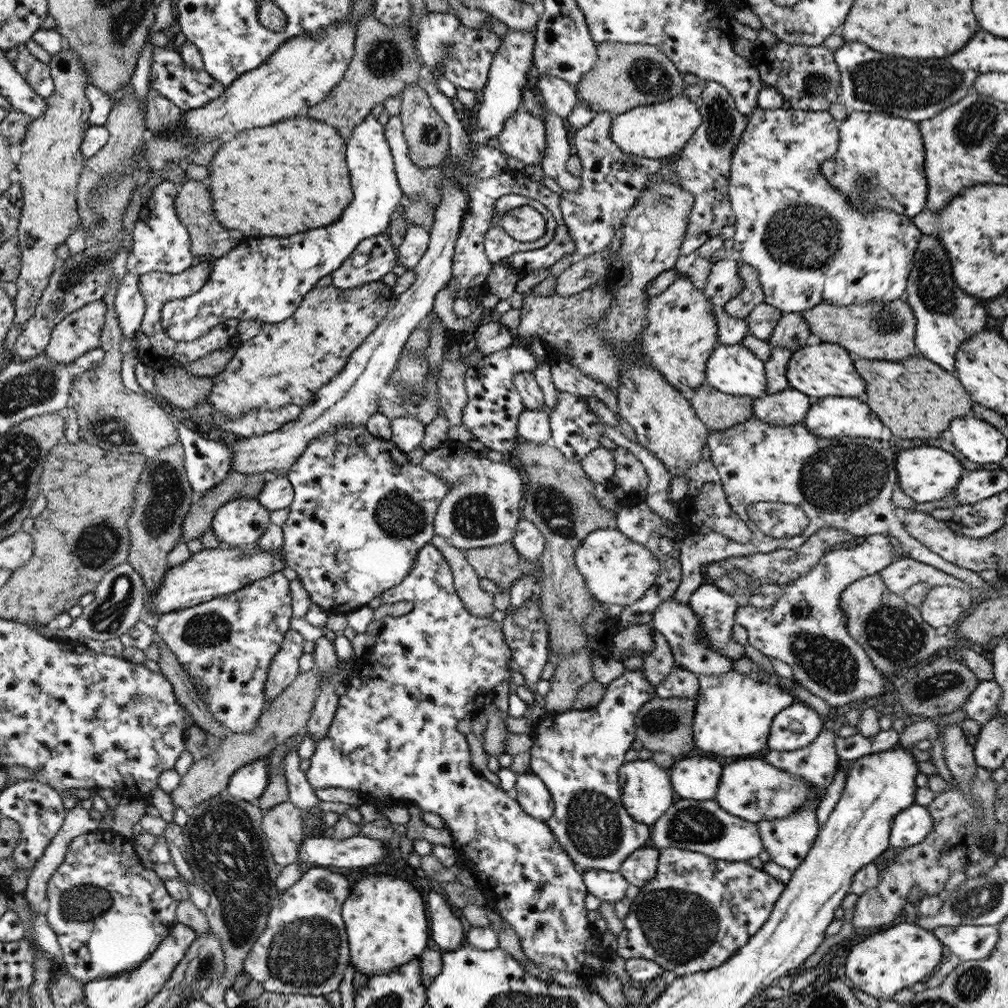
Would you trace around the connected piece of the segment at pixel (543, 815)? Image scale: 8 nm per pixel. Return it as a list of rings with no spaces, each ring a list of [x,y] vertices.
[[[528,771],[517,774],[516,788],[513,794],[520,806],[530,816],[546,821],[553,815],[554,801],[548,787],[542,783],[540,777]]]

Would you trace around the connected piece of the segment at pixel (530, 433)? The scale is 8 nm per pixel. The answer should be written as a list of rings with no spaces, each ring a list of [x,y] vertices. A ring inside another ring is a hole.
[[[525,408],[519,416],[516,428],[519,438],[534,444],[551,443],[550,416],[543,410]]]

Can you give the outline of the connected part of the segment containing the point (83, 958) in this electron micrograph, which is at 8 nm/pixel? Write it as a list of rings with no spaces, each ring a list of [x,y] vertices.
[[[98,829],[86,835],[80,835],[70,841],[62,865],[56,869],[56,872],[52,874],[50,880],[47,882],[46,896],[48,898],[48,910],[46,910],[45,914],[50,928],[52,928],[54,934],[57,936],[62,956],[64,956],[64,962],[66,962],[67,974],[81,980],[82,983],[89,983],[98,979],[112,978],[118,976],[120,973],[135,970],[145,960],[151,958],[151,955],[159,948],[159,944],[169,935],[168,928],[174,926],[174,922],[177,922],[177,902],[170,897],[164,884],[160,882],[160,879],[157,874],[154,874],[153,870],[146,870],[140,864],[140,858],[134,854],[134,848],[130,844],[130,838],[122,838],[122,835],[115,833],[113,830],[105,831],[104,829]]]

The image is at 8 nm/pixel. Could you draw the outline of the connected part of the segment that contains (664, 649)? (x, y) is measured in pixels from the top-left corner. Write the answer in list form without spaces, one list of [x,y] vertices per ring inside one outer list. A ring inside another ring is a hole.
[[[654,631],[653,641],[655,649],[652,654],[645,656],[642,668],[646,680],[649,680],[656,688],[678,664],[675,662],[670,645],[662,633]]]

